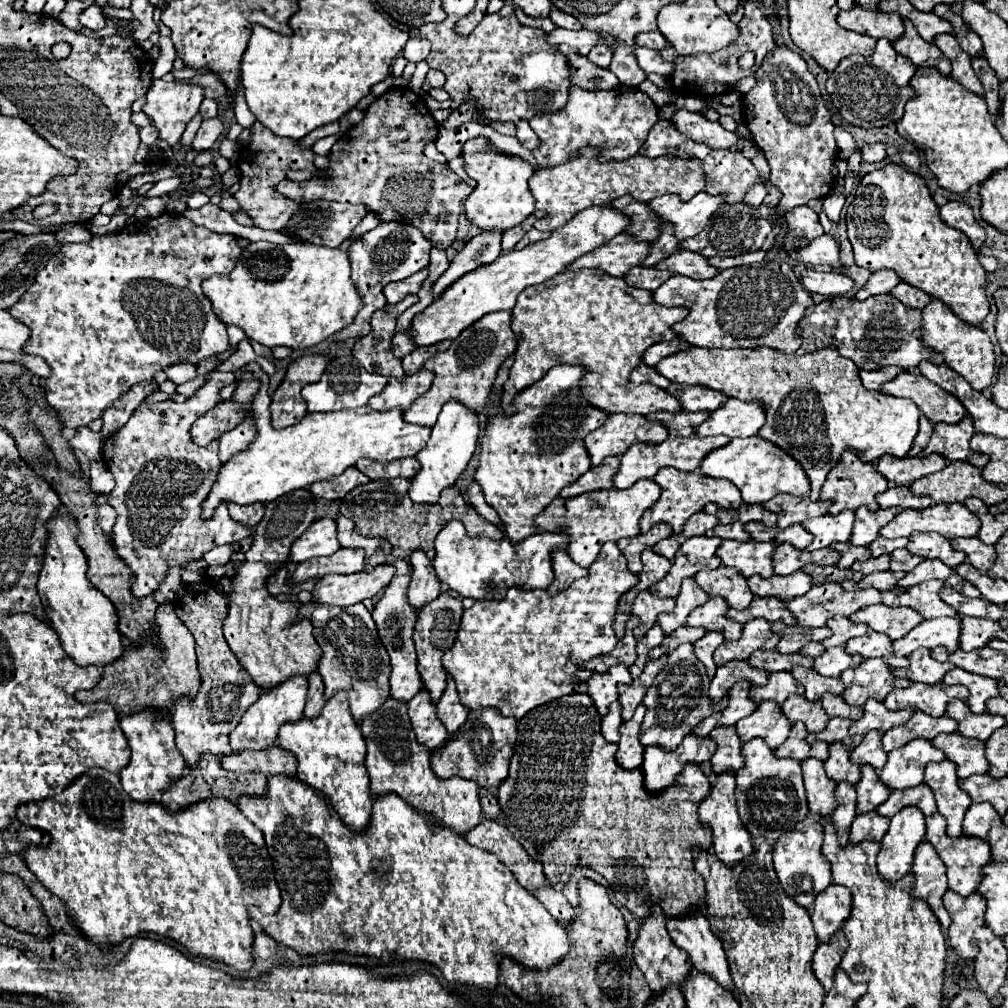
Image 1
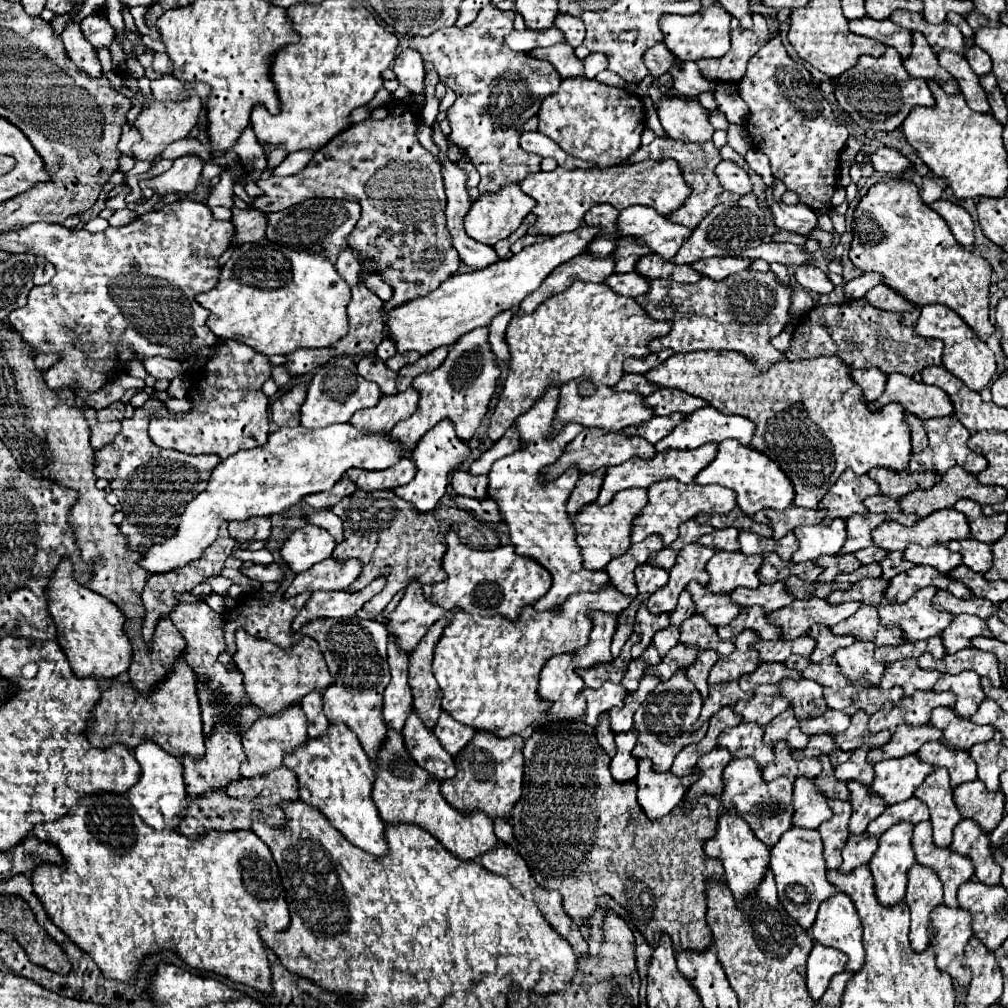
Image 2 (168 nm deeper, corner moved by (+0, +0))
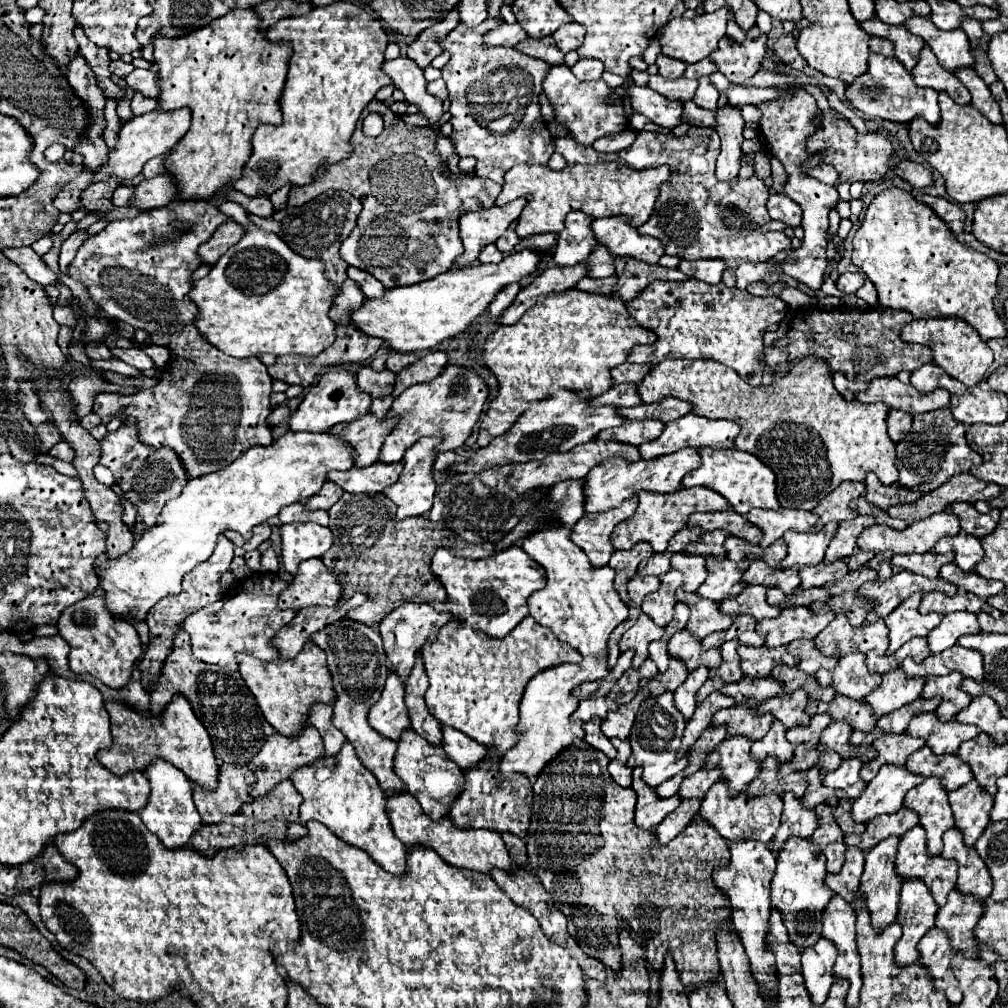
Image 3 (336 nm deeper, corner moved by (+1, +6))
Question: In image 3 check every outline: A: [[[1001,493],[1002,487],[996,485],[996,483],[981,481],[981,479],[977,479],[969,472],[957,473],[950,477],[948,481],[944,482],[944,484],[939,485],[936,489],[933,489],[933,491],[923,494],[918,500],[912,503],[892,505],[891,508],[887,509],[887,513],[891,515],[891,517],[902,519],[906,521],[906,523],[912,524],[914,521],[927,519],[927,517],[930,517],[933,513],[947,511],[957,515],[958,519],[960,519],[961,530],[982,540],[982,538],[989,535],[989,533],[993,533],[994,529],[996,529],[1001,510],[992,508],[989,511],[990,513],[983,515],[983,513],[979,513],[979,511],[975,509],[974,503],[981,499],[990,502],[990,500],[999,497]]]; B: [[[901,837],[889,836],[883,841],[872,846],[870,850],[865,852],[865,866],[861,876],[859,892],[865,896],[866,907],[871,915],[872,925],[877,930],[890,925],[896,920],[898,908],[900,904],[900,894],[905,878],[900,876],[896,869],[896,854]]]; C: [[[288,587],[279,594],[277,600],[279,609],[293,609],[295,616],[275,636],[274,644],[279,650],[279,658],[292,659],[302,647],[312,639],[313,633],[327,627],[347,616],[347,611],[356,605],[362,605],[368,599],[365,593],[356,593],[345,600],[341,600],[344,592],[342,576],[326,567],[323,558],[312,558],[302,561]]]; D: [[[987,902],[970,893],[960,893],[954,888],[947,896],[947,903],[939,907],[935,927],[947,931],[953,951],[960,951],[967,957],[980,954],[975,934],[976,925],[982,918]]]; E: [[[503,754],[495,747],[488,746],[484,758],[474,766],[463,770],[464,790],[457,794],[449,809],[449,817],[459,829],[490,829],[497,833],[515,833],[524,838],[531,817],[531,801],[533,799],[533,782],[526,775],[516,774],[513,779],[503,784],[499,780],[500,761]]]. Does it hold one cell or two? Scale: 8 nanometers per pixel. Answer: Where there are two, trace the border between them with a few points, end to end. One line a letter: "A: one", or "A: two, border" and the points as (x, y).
A: two, border (973, 504), (963, 500), (954, 501), (945, 510)
B: one
C: two, border (341, 601), (334, 605), (311, 604), (296, 611)
D: one
E: one

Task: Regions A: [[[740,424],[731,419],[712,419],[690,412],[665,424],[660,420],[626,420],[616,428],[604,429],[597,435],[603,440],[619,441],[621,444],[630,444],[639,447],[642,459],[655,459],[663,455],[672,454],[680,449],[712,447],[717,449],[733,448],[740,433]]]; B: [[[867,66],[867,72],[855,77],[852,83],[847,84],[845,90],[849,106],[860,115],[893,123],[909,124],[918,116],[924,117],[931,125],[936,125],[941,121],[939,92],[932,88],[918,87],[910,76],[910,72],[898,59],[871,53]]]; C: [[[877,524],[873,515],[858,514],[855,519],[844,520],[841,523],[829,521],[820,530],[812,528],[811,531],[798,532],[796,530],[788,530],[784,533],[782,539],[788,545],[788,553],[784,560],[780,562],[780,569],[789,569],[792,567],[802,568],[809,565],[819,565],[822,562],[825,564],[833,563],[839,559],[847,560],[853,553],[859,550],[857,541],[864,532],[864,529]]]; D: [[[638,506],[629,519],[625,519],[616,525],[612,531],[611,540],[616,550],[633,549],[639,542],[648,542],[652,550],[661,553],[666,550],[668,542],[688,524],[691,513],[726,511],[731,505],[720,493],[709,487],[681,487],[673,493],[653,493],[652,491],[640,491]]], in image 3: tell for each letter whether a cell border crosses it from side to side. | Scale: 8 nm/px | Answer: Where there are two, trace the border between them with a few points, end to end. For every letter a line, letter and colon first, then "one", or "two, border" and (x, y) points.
A: two, border (665, 424), (659, 435), (638, 446)
B: one
C: two, border (839, 523), (834, 536), (825, 549), (823, 562)
D: one

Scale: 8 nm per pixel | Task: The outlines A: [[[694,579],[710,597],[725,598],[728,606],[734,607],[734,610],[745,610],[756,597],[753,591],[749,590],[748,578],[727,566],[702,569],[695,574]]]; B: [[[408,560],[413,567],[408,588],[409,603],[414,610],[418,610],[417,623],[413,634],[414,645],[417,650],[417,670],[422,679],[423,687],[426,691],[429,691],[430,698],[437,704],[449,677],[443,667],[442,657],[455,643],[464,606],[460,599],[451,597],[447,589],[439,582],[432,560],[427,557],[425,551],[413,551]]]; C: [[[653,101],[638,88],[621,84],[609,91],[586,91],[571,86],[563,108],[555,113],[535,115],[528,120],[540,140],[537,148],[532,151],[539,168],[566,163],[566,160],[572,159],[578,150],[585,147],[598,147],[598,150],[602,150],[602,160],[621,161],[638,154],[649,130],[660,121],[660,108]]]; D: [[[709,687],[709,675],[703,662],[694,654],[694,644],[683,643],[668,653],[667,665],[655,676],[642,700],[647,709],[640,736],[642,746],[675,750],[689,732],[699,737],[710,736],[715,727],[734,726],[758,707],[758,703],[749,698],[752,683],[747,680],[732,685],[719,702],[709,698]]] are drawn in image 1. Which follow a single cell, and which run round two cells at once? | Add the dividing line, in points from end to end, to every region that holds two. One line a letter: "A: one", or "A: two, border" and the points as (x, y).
A: one
B: two, border (443, 587), (435, 598), (429, 600), (418, 610)
C: one
D: two, border (728, 694), (724, 707), (708, 714), (692, 731)

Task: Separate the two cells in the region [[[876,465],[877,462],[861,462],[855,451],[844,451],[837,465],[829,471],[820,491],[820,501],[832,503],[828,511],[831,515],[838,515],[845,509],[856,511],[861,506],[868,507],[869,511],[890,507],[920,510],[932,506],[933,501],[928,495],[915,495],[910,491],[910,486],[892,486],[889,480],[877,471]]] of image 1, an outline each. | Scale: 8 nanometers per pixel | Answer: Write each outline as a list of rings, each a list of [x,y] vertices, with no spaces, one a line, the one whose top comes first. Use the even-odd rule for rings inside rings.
[[[844,451],[837,465],[829,471],[820,491],[820,501],[832,503],[828,511],[831,515],[838,515],[845,509],[856,511],[861,506],[868,507],[869,511],[879,511],[880,505],[877,503],[877,495],[884,493],[891,484],[877,471],[876,465],[877,462],[861,462],[855,451]]]
[[[890,486],[884,493],[877,495],[880,508],[897,507],[902,510],[920,510],[932,506],[933,501],[928,495],[915,495],[910,486]]]

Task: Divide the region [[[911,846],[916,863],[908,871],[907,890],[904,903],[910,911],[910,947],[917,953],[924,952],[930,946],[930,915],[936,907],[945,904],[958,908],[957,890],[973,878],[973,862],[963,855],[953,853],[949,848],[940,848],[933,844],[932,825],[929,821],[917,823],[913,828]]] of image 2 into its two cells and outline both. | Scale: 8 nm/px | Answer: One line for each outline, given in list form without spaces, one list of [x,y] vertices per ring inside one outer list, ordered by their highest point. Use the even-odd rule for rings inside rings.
[[[922,821],[914,826],[911,846],[916,863],[929,867],[941,880],[945,906],[958,908],[957,890],[962,883],[973,878],[973,862],[963,855],[953,853],[949,848],[935,846],[929,821]]]
[[[914,863],[908,871],[907,890],[904,898],[904,903],[910,911],[910,932],[909,942],[910,947],[917,953],[924,952],[930,946],[930,915],[936,907],[944,904],[944,890],[941,880],[937,878],[936,873],[929,867]]]

